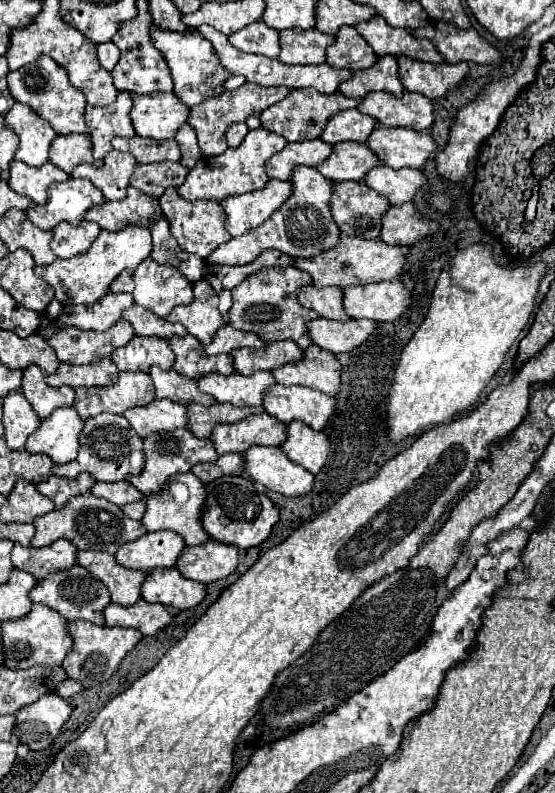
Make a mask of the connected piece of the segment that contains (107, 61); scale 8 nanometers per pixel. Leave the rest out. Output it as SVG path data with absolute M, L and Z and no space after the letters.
M112 41L98 45L98 61L100 61L100 65L102 65L104 69L112 71L114 65L118 63L118 55L120 55L120 53L118 53L118 47L116 47Z

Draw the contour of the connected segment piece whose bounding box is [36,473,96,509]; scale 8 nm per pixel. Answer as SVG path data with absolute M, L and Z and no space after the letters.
M82 473L82 475L76 477L76 479L66 479L66 477L56 477L56 475L52 475L48 481L38 483L36 489L38 489L42 495L50 497L58 509L62 509L72 497L82 495L82 493L88 493L94 483L96 483L96 479L90 477L88 473Z

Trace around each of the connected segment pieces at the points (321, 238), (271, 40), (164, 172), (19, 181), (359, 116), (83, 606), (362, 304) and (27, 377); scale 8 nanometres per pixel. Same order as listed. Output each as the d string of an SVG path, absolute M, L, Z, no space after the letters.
M296 169L292 175L294 191L292 197L264 223L260 229L252 229L252 233L244 233L244 237L230 239L220 245L206 261L212 265L246 265L254 261L266 249L278 249L290 257L316 257L326 249L336 247L340 239L340 229L330 213L330 197L334 191L334 183L320 175L318 169Z
M254 21L252 25L246 25L244 29L232 33L228 37L228 41L244 53L258 53L258 55L266 55L266 57L280 55L278 31L268 27L264 21Z
M160 163L160 165L136 165L130 185L142 193L160 197L168 187L178 187L184 183L188 169L180 163Z
M12 161L10 165L10 189L20 193L20 195L28 195L32 197L38 205L44 205L44 201L48 199L48 185L54 181L66 181L68 175L58 169L56 165L48 163L42 165L40 169L32 169L28 165L24 165L22 161Z
M348 109L344 113L336 113L336 117L328 121L320 139L330 145L336 145L342 141L366 143L366 139L376 129L376 125L378 121L374 121L370 115L364 115L358 109Z
M76 565L76 567L72 567L70 571L64 571L64 573L52 573L52 577L38 581L38 585L36 585L36 589L32 589L30 597L32 597L34 603L48 605L54 611L62 613L62 617L66 617L68 621L84 619L84 621L90 621L90 623L96 623L96 625L104 625L102 611L110 603L110 593L108 593L106 585L100 579L92 577L80 565Z
M400 281L356 285L344 291L344 309L352 319L396 321L410 303L412 295Z
M34 365L24 369L22 393L30 401L32 409L42 417L50 417L50 413L58 407L70 407L74 403L76 391L68 387L50 387L46 383L46 375Z

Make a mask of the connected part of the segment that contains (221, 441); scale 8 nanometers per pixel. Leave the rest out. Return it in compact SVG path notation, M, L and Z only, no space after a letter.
M260 413L236 425L216 425L210 441L220 455L244 453L252 445L280 447L286 441L286 425L280 425L280 421L268 413Z

